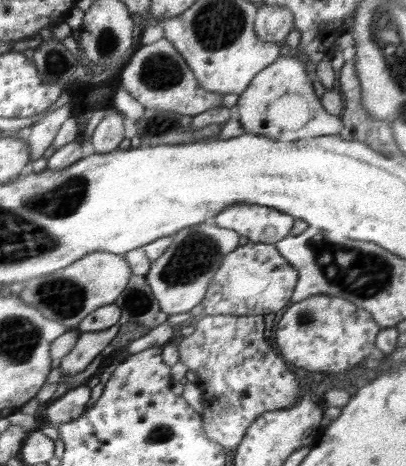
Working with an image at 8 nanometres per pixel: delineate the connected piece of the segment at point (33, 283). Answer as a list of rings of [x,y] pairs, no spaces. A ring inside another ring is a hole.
[[[97,251],[85,255],[63,270],[24,281],[25,288],[17,296],[37,308],[45,318],[60,322],[67,327],[67,331],[71,331],[93,311],[115,303],[132,276],[131,265],[124,255]]]

